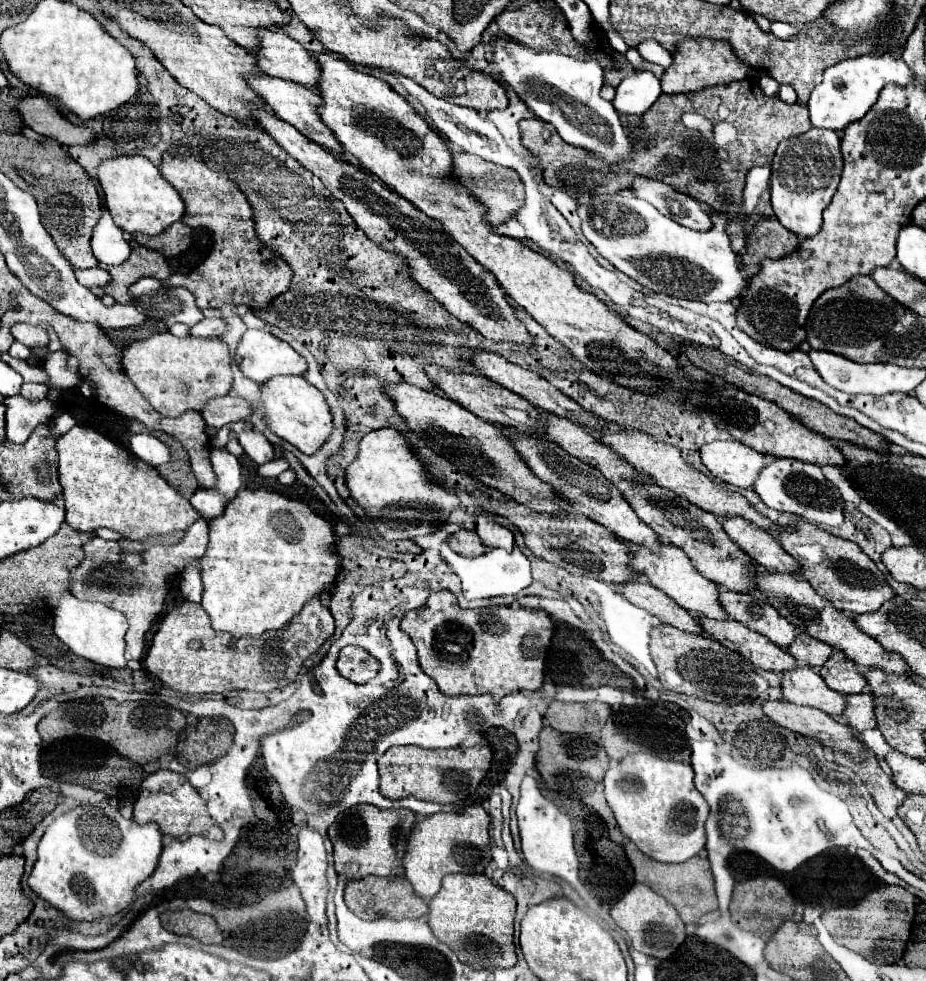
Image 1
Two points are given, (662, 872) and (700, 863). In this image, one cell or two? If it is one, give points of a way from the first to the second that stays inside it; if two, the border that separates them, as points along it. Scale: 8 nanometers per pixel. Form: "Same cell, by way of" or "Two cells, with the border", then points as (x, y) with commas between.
Same cell, by way of (683, 876)

